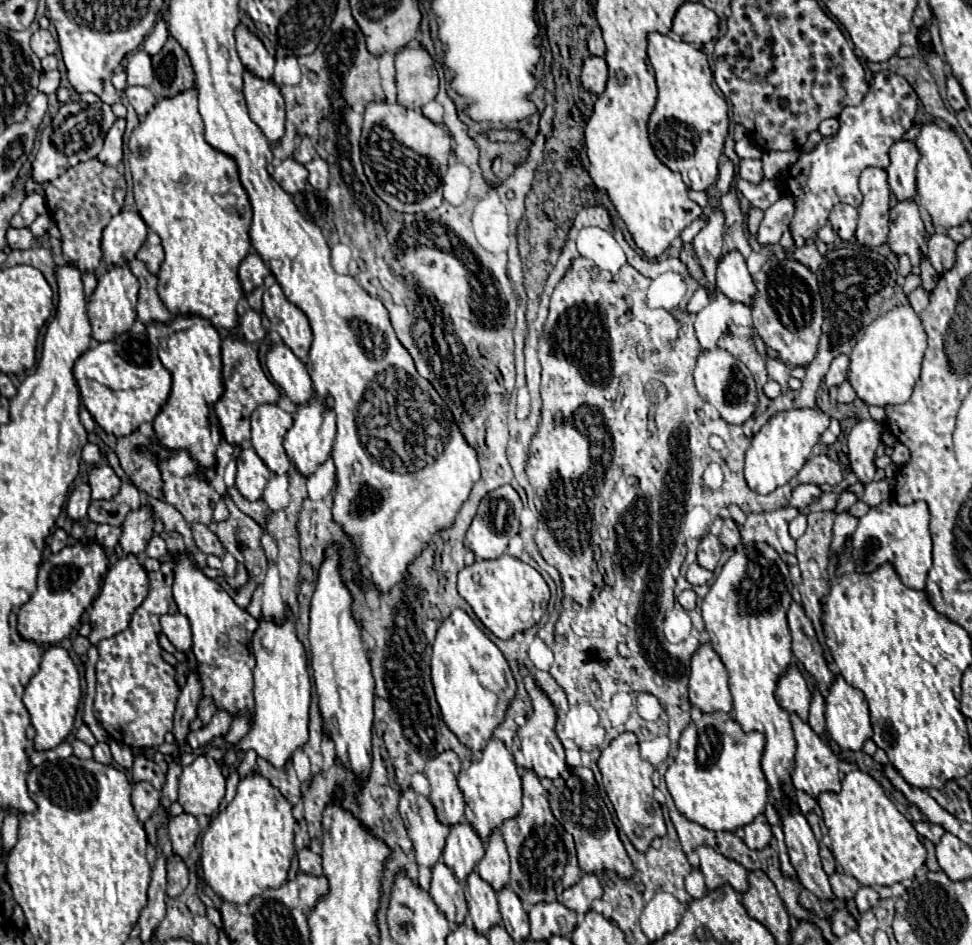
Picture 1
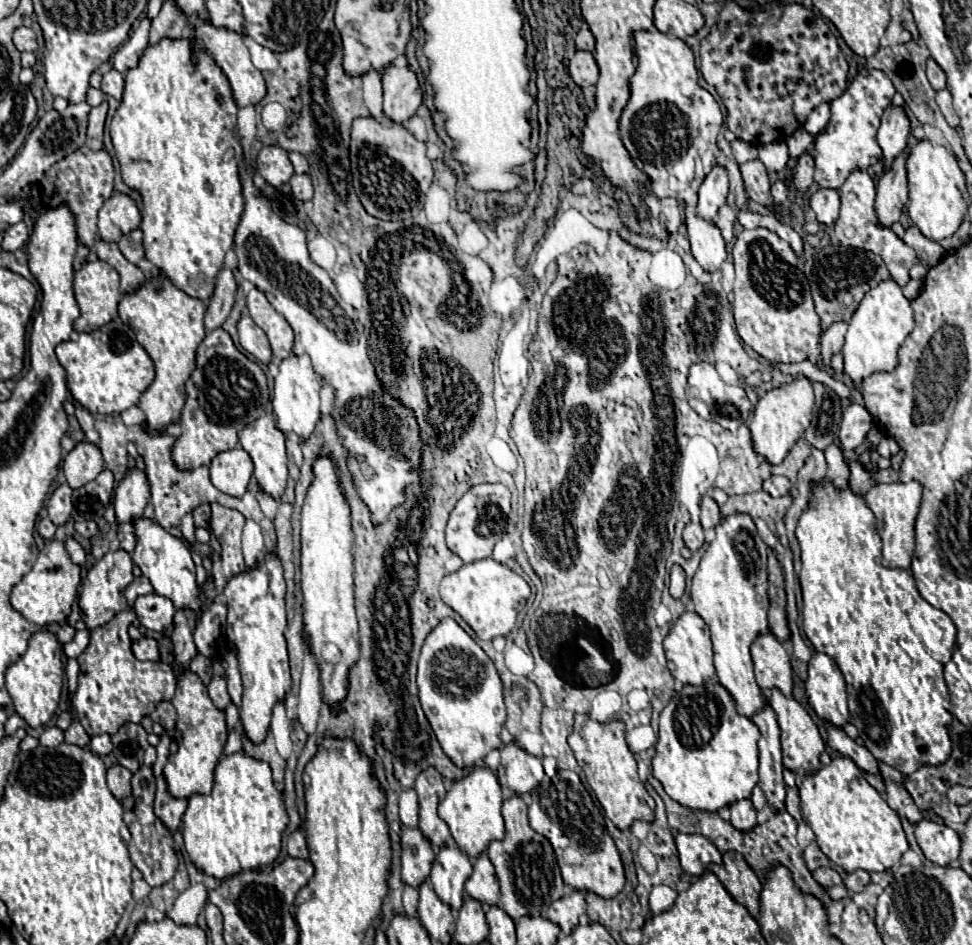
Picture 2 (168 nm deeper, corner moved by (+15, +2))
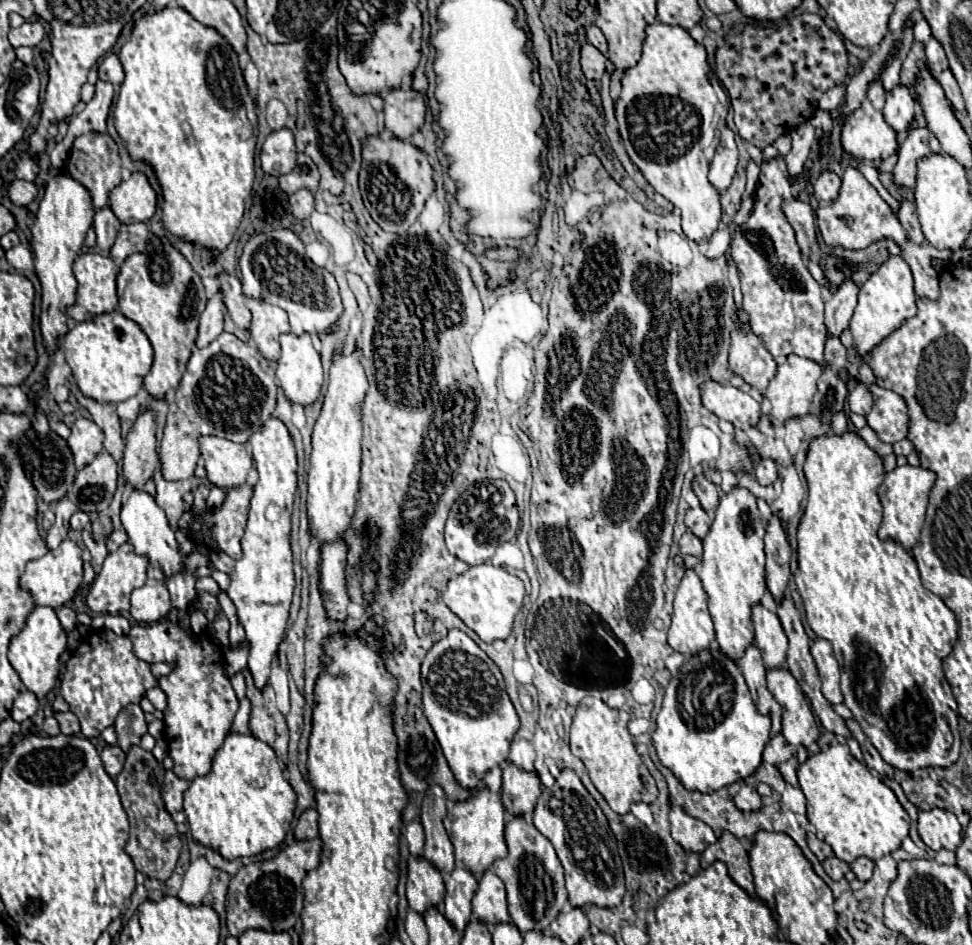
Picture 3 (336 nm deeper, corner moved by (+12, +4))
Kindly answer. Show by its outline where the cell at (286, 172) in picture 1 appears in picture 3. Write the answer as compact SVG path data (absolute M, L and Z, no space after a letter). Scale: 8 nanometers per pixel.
M286 127L280 131L272 131L262 145L260 161L264 173L272 177L280 177L292 171L292 167L296 167L296 147L292 131Z

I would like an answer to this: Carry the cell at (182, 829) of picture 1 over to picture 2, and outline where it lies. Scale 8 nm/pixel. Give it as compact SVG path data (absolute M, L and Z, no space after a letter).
M163 775L156 778L156 786L155 813L167 825L169 831L177 831L181 817L187 809L187 799L177 799L177 797L169 795Z

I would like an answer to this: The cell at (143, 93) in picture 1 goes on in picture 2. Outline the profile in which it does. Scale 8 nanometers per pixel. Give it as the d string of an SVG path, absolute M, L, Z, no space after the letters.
M111 69L107 73L103 73L103 81L101 81L101 91L115 97L117 101L121 99L121 93L123 93L123 73L119 73L117 69Z

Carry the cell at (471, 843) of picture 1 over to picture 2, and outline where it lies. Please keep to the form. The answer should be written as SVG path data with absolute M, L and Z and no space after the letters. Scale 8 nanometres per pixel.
M449 843L439 849L429 881L437 897L451 909L459 911L465 899L465 881L471 873L471 859L455 843Z

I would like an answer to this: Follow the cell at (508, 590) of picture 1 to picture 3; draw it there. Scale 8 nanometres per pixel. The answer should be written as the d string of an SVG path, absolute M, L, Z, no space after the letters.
M482 563L468 567L468 571L450 579L442 599L482 641L492 643L494 639L506 639L512 633L514 617L520 611L524 599L524 583L502 567Z

